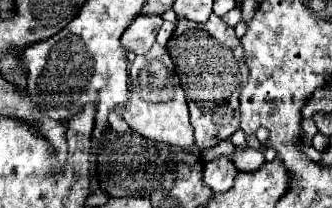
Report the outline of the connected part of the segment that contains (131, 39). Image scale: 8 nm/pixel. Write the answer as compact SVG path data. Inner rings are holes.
M139 16L121 36L121 46L133 54L147 54L161 24L161 16Z

